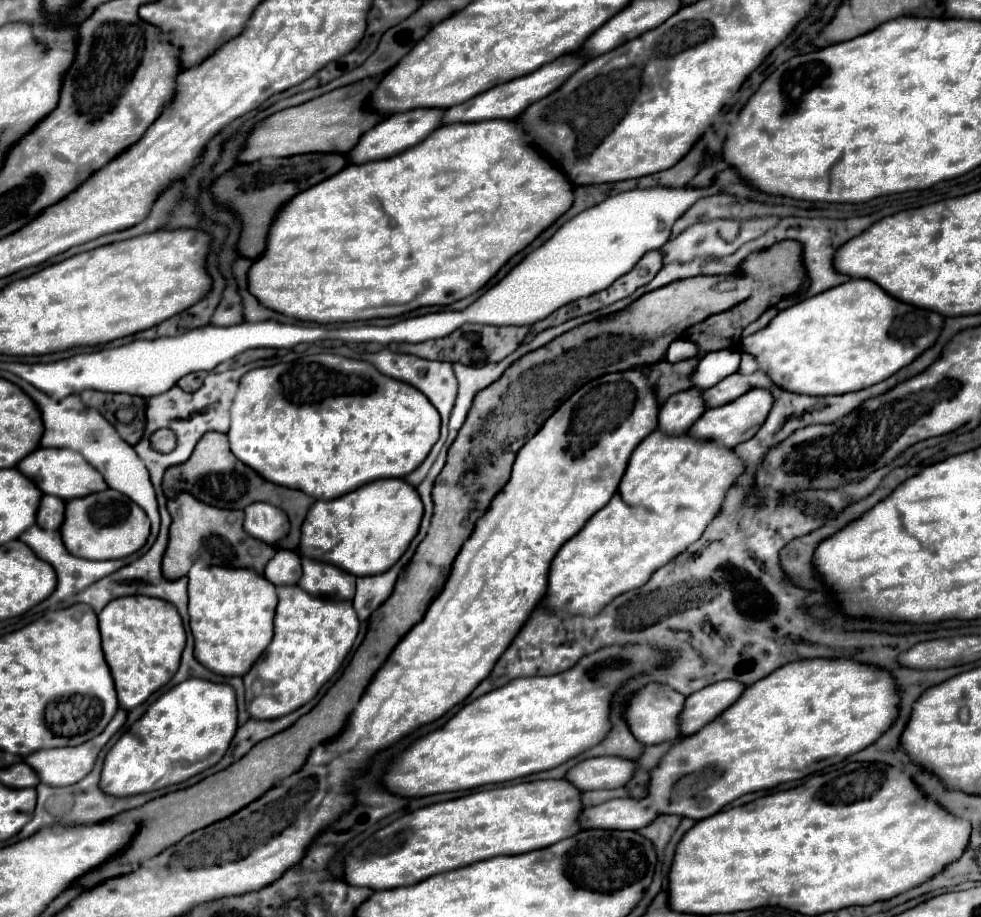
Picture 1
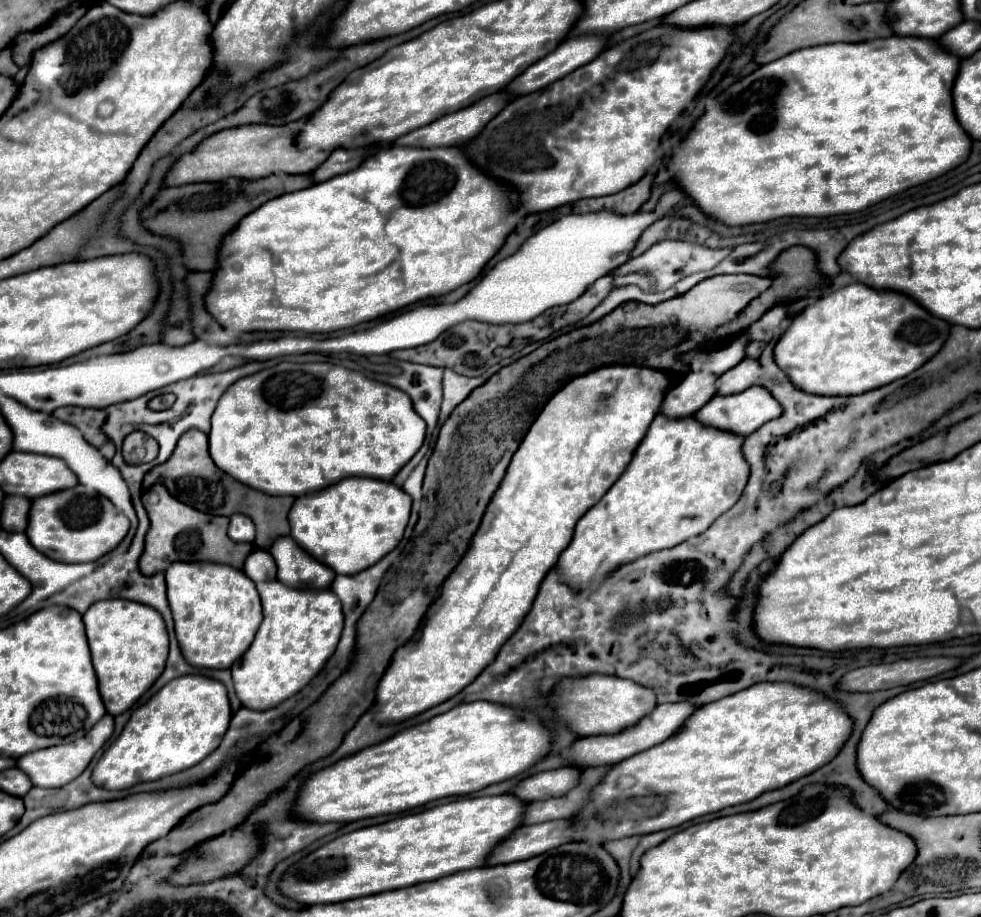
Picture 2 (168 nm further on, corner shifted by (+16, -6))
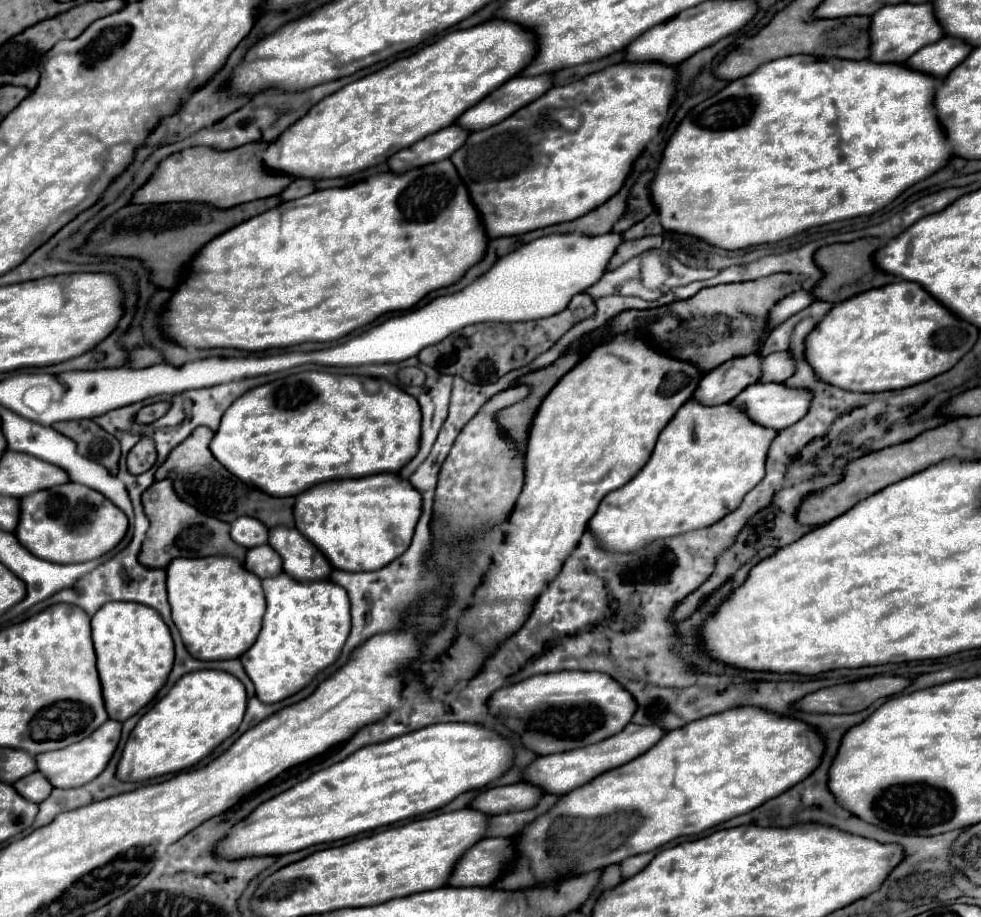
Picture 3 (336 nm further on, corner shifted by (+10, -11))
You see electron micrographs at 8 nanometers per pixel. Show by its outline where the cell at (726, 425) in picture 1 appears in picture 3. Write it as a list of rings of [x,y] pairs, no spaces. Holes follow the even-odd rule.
[[[754,383],[730,401],[732,407],[744,409],[754,423],[776,431],[800,421],[808,411],[808,403],[810,395],[806,391],[778,383]]]

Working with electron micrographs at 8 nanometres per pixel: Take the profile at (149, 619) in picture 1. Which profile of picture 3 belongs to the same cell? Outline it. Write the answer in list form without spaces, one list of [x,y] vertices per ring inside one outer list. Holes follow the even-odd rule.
[[[106,603],[92,617],[92,639],[108,717],[122,723],[148,705],[166,683],[174,663],[172,635],[152,607],[140,603]]]

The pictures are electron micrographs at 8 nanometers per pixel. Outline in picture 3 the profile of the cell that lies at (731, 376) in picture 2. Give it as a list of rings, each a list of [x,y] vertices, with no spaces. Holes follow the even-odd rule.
[[[780,351],[764,357],[760,369],[762,369],[762,377],[758,379],[758,383],[768,383],[768,381],[784,383],[794,373],[794,361],[788,355],[788,351]]]

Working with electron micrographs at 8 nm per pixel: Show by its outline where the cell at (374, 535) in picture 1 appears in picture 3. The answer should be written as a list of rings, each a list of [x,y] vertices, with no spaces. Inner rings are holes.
[[[396,473],[330,481],[296,497],[296,529],[342,571],[376,571],[400,557],[412,541],[422,511],[420,493]]]

